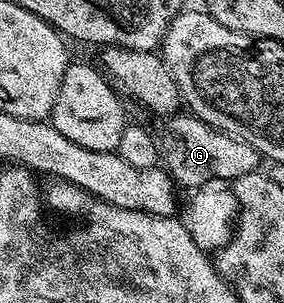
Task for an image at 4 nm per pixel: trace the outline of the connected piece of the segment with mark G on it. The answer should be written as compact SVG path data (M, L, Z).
M180 112L168 122L171 123L167 126L167 134L160 133L157 141L161 151L161 166L170 174L176 187L196 188L214 178L223 178L231 184L235 179L260 169L261 155L245 140L205 124L205 120L196 118L190 112Z

